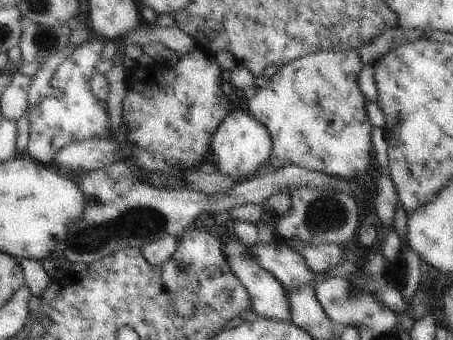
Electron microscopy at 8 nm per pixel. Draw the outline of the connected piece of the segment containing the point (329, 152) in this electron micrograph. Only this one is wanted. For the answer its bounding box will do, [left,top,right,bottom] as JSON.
[247,29,425,179]

